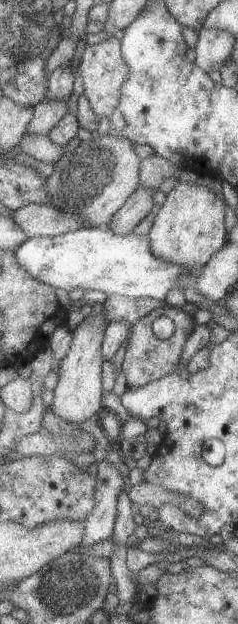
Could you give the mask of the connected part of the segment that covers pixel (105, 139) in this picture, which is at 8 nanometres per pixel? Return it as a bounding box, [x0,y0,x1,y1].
[46,135,140,228]

